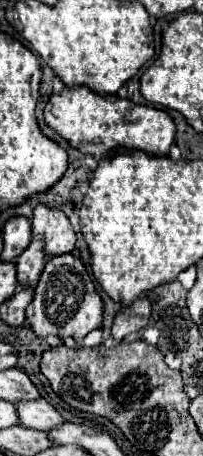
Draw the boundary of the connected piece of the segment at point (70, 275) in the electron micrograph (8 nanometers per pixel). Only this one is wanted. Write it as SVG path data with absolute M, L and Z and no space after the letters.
M63 254L61 258L47 258L45 270L35 288L35 298L25 310L25 318L37 338L47 338L53 334L61 340L69 338L75 344L81 344L81 340L91 330L99 328L103 320L103 302L83 262L77 260L73 254Z

